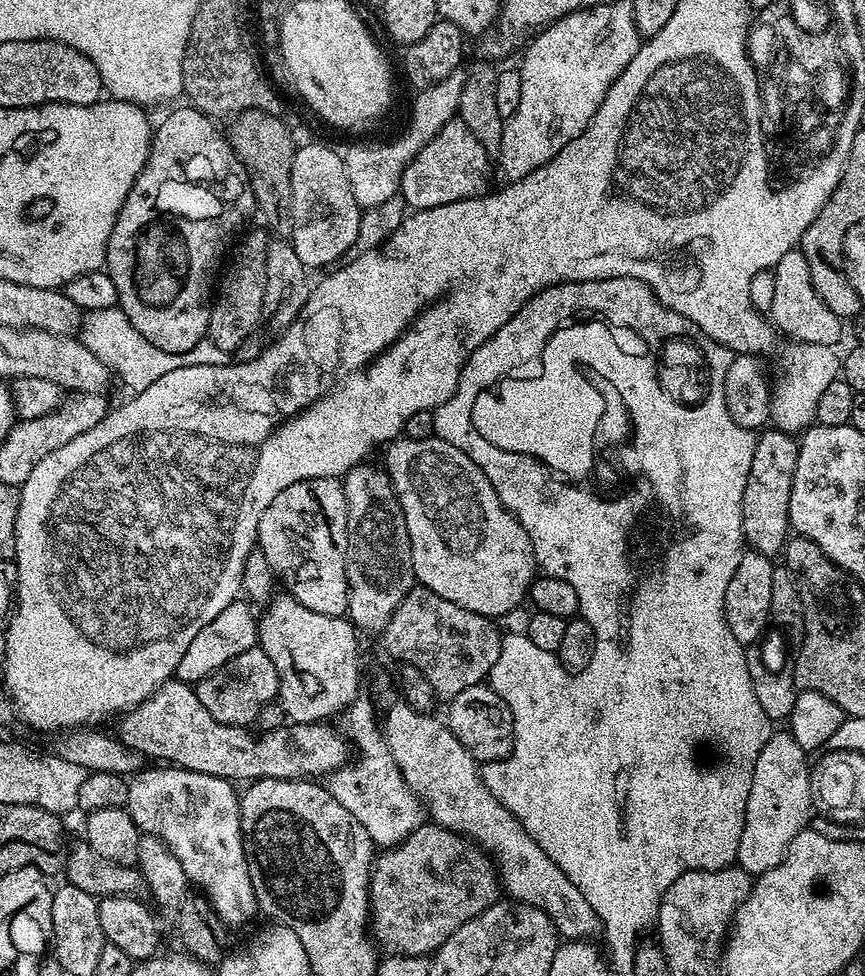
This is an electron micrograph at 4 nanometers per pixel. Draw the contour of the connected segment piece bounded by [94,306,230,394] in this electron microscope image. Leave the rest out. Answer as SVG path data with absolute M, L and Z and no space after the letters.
M119 306L98 310L94 313L94 320L96 320L94 351L98 362L102 362L102 366L106 366L109 373L115 377L117 375L132 394L146 390L146 386L158 382L162 374L170 374L170 370L178 370L182 366L222 366L230 360L229 353L220 350L208 338L200 340L198 346L194 346L194 350L182 354L170 354L158 350L153 344L146 342L146 338L142 338L142 334L138 334L134 326L130 326L130 318L126 318L126 314Z

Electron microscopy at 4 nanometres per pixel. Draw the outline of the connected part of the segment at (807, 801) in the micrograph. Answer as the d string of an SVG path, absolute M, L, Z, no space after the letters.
M773 731L772 737L762 746L750 782L750 798L746 798L746 818L742 838L738 838L735 863L753 878L778 866L794 838L809 827L808 819L814 816L808 757L802 746L794 742L791 732Z

